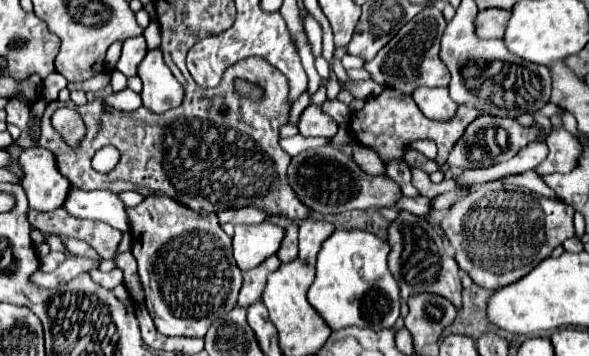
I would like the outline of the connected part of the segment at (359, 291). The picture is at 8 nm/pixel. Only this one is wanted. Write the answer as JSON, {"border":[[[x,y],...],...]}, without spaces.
{"border":[[[335,230],[321,246],[315,280],[307,292],[309,304],[331,330],[361,326],[371,330],[393,328],[399,318],[399,286],[387,268],[389,246],[365,230]]]}

